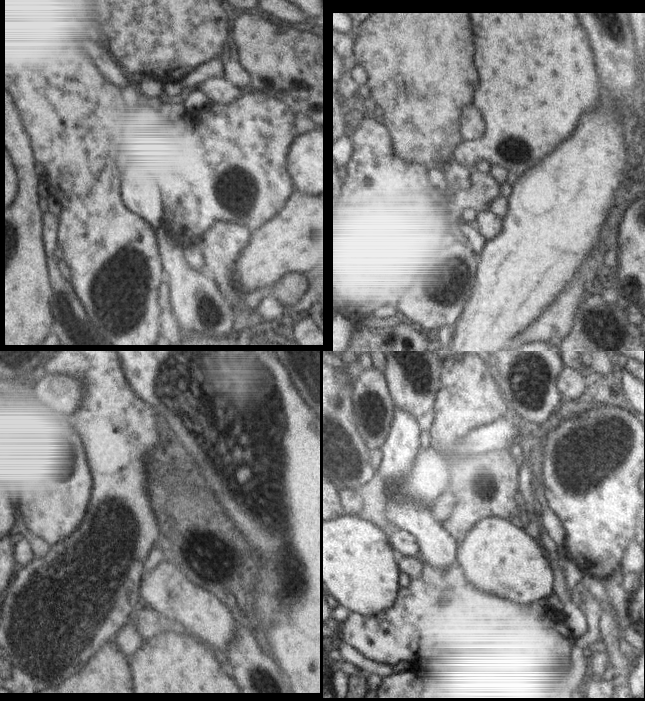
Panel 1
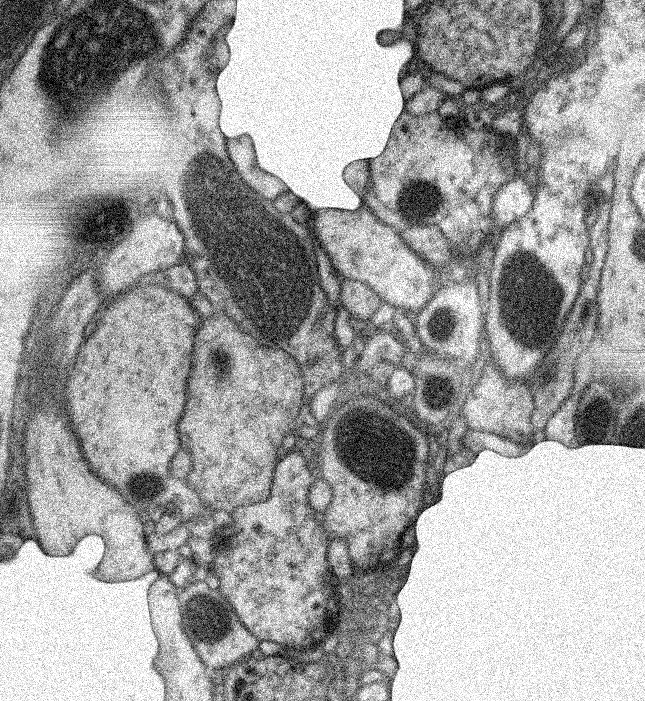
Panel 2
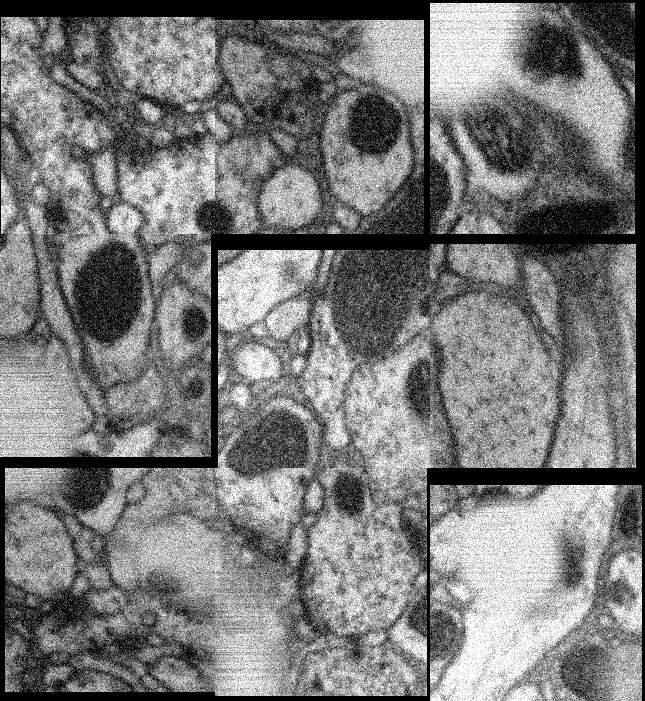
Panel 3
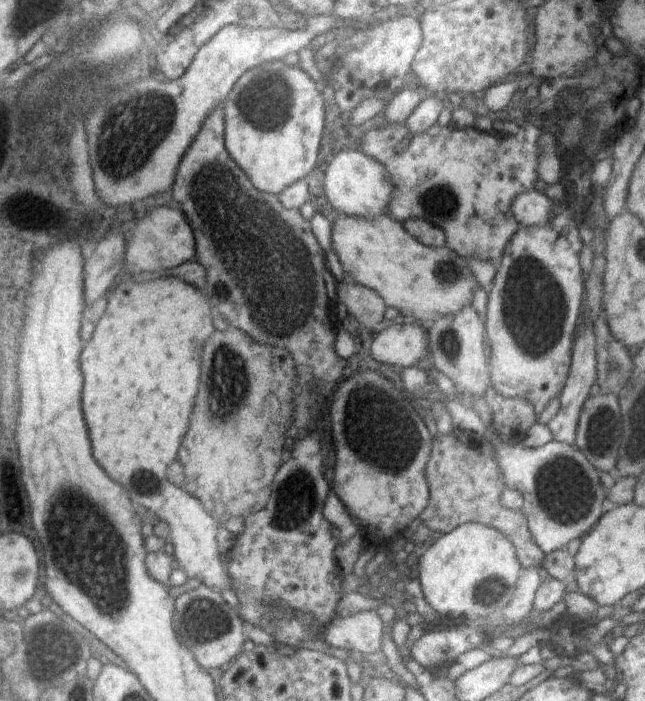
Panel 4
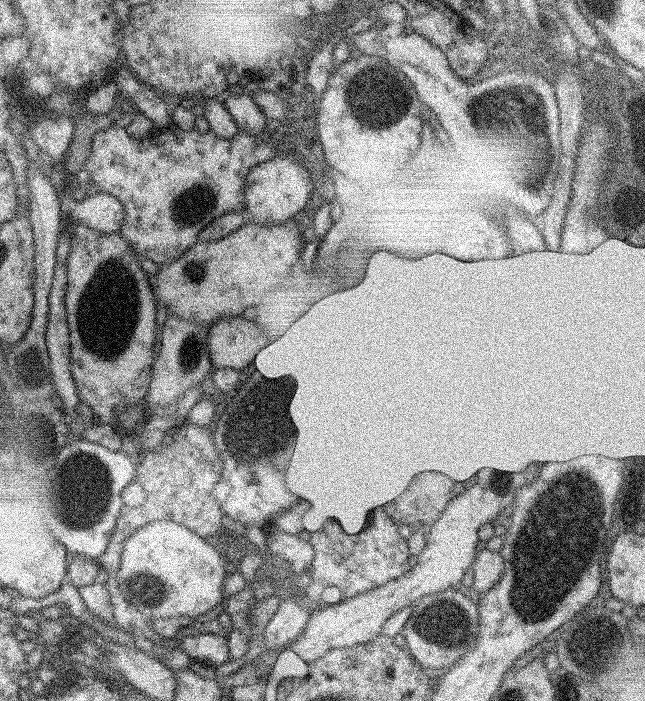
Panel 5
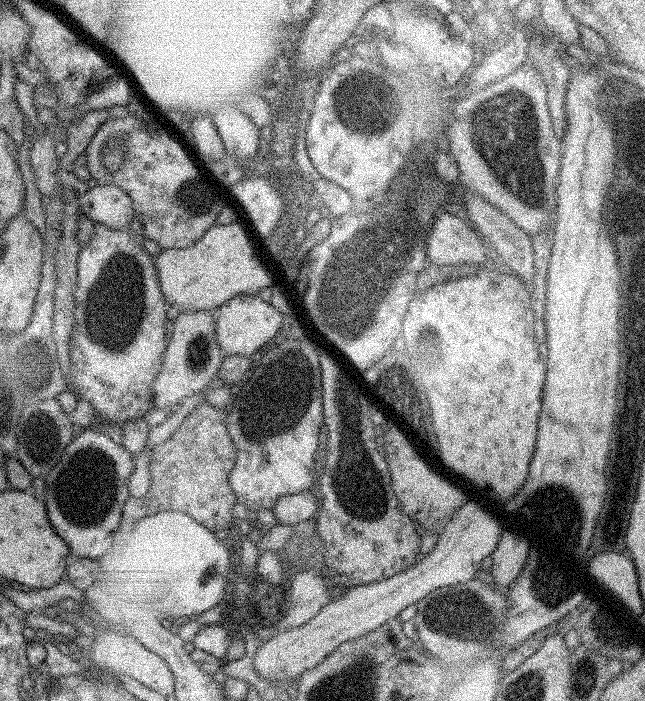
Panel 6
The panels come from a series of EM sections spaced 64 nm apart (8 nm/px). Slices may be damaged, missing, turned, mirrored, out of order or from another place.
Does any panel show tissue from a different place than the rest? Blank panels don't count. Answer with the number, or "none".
none

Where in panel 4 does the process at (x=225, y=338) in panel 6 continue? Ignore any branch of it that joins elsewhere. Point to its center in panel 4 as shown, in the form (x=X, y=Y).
(x=404, y=345)

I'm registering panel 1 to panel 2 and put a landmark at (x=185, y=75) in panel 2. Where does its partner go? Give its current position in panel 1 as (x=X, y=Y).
(x=134, y=417)

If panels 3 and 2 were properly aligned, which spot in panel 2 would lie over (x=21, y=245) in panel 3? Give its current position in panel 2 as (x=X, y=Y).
(x=618, y=256)

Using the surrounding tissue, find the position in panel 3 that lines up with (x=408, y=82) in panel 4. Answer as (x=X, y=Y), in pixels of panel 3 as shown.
(x=230, y=101)

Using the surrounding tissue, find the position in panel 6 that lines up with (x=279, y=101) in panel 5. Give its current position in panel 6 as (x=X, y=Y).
(x=270, y=110)

